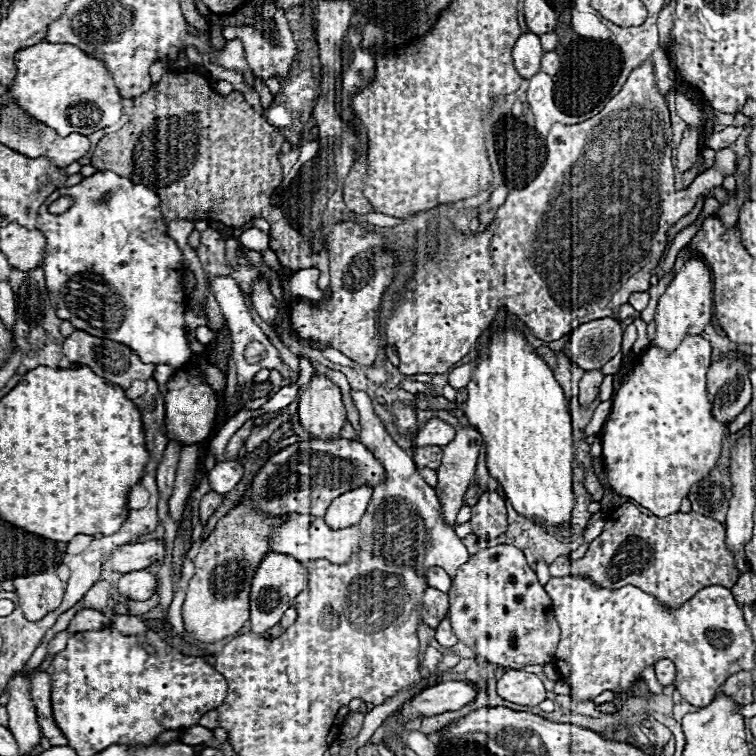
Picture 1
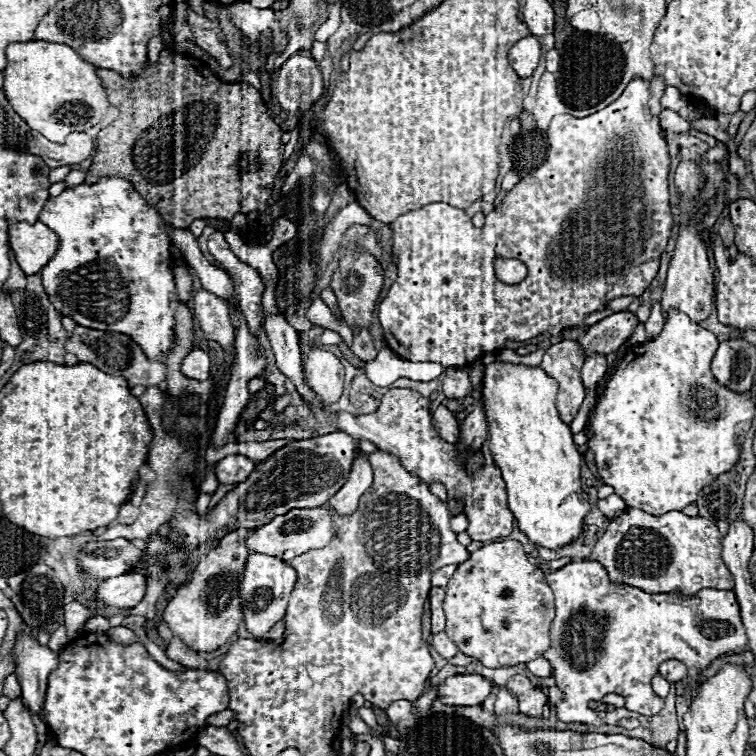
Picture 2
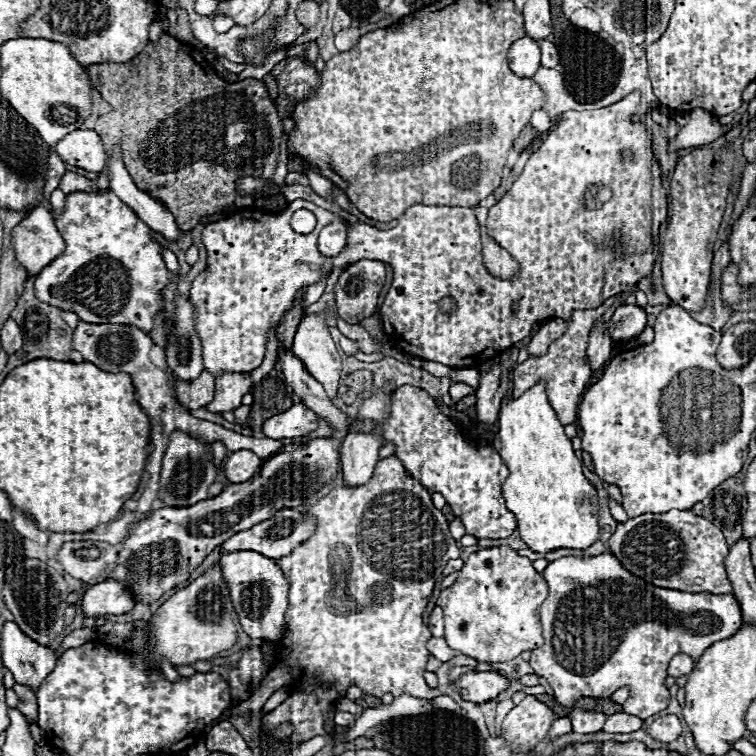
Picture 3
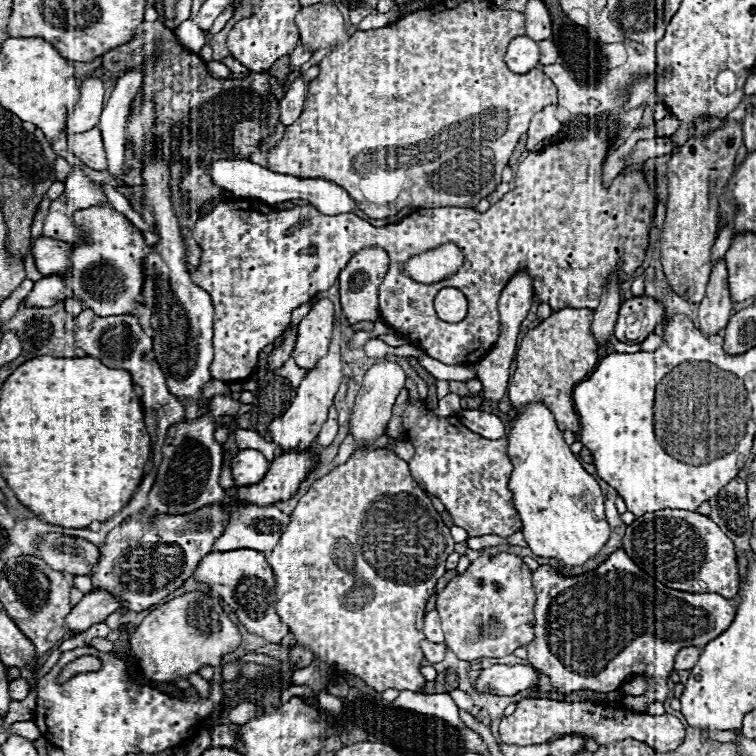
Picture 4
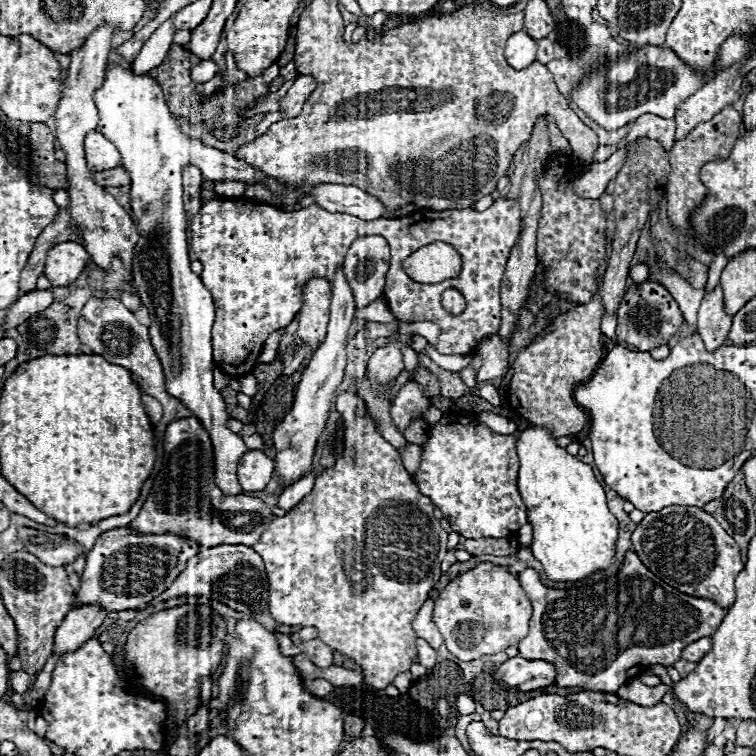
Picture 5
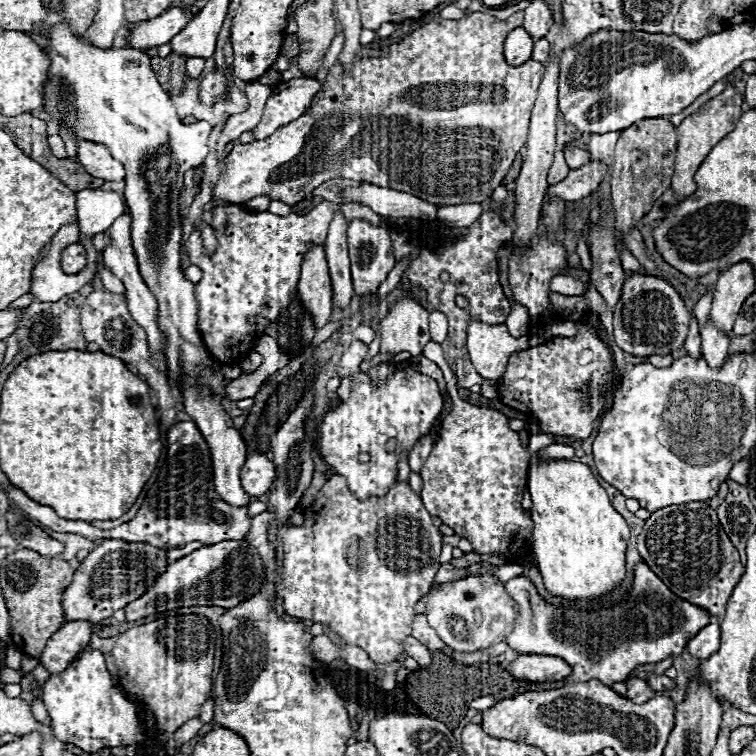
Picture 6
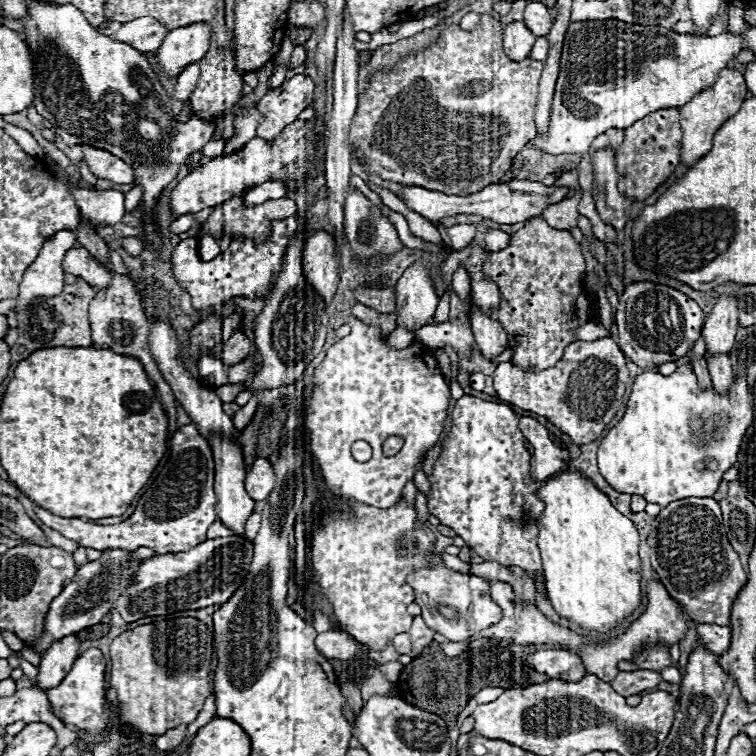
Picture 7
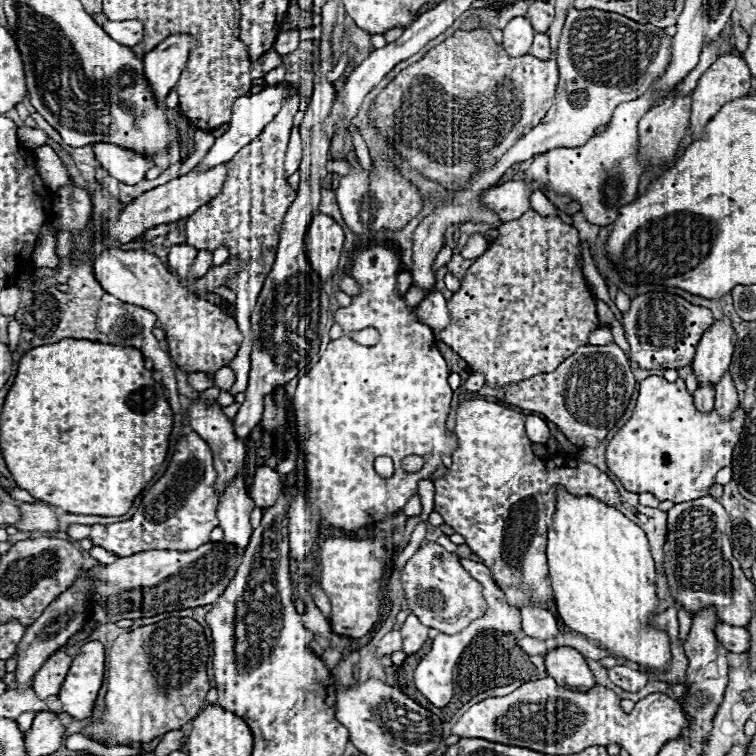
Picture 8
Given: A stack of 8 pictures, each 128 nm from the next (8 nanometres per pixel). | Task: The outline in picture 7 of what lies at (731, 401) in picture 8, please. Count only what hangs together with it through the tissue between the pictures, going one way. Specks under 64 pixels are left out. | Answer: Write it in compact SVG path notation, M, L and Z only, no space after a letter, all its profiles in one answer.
M722 354L722 356L706 356L708 360L708 368L712 374L712 382L716 392L720 394L728 394L728 386L734 382L734 372L732 372L732 364L730 364L730 356Z

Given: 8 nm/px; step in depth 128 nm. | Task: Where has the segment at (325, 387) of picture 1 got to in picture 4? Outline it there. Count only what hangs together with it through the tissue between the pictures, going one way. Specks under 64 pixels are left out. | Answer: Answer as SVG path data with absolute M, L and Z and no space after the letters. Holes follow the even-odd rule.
M328 298L312 302L310 312L298 324L298 336L294 346L294 360L302 368L314 368L314 364L328 352L332 332L334 306ZM332 406L332 408L329 408L328 420L324 423L317 438L320 445L319 448L328 447L335 439L339 428L337 418L337 410L335 406Z

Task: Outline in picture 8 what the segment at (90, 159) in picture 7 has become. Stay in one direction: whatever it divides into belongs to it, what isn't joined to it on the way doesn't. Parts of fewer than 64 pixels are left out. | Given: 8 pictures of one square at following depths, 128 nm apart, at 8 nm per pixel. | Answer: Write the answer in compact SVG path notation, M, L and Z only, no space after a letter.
M96 142L94 154L102 168L124 184L138 184L152 168L152 158L136 154L134 150L124 150L122 146Z

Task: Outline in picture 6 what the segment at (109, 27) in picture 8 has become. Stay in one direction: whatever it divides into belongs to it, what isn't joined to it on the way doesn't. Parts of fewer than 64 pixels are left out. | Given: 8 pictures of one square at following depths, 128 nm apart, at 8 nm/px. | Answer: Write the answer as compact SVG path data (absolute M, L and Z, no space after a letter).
M172 8L152 20L142 20L138 22L130 34L128 34L128 44L138 48L138 50L150 50L152 46L162 46L172 40L188 22L192 14L180 8Z

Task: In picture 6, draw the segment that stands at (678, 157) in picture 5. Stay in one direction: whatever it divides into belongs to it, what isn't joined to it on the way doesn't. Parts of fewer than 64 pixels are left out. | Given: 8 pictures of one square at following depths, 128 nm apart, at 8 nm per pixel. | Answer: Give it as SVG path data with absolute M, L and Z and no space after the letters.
M726 84L724 90L716 98L708 100L702 110L686 116L680 122L680 126L676 128L678 154L676 154L676 170L674 170L674 176L672 176L672 188L674 188L678 200L696 192L694 174L696 174L698 166L710 154L710 150L716 146L716 142L720 142L720 138L724 138L728 132L734 130L740 114L742 114L742 96L740 96L740 92L736 90L734 84Z

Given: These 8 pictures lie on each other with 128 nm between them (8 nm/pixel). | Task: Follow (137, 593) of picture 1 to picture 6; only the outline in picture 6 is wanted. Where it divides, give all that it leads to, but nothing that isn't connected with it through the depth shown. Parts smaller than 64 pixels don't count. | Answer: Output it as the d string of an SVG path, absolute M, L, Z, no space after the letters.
M68 622L64 624L46 644L40 664L44 670L52 674L62 674L70 662L88 646L90 636L92 636L92 626L90 622Z

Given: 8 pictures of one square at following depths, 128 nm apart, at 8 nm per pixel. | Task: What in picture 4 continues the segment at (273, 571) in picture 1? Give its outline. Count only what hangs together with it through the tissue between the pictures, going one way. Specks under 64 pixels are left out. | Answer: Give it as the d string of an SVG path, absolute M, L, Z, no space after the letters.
M250 548L210 552L198 562L196 570L192 572L192 578L196 582L208 584L214 592L218 592L220 598L228 602L228 606L238 614L240 622L248 628L248 632L266 638L270 644L280 644L280 640L286 634L286 628L274 610L274 602L276 602L274 574L272 568L266 564L262 552Z

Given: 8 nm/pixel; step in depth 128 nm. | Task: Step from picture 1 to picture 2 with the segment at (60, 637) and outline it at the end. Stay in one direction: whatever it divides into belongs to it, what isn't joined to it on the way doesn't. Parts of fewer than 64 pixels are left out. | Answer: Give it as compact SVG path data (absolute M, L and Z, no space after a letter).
M68 600L64 606L64 620L68 626L68 638L74 638L74 634L84 626L84 622L92 616L92 610L82 606L76 600Z

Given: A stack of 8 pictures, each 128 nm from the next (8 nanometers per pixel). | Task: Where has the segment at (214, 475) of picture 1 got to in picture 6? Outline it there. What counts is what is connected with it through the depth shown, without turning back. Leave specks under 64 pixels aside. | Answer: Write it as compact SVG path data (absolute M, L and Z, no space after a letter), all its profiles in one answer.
M250 452L246 458L246 464L242 468L242 486L250 496L262 496L272 488L276 470L274 464L258 454L258 452Z

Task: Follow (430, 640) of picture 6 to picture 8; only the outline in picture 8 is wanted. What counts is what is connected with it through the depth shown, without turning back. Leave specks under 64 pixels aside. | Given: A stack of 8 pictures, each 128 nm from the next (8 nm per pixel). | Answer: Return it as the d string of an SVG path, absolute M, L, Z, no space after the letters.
M410 614L406 618L406 622L404 622L404 626L400 628L400 634L404 638L402 650L404 650L404 654L410 656L410 654L418 652L422 648L422 644L426 642L426 638L428 638L428 626L424 626L414 614Z

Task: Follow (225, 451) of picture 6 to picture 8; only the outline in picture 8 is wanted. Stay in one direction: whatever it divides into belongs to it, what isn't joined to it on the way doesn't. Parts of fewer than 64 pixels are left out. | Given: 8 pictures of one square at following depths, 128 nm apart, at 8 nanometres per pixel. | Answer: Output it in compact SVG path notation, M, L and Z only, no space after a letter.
M242 472L226 486L226 492L218 504L218 520L224 532L224 540L236 548L246 548L250 542L252 526L250 512L254 508L252 498L248 498Z

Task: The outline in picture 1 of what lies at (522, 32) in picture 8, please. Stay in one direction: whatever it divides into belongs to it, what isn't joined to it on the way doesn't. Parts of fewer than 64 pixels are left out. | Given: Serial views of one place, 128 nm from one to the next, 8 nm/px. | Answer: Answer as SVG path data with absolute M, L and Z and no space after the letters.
M532 32L522 34L512 50L514 66L522 78L532 78L540 70L540 58L542 58L542 46L540 38Z

